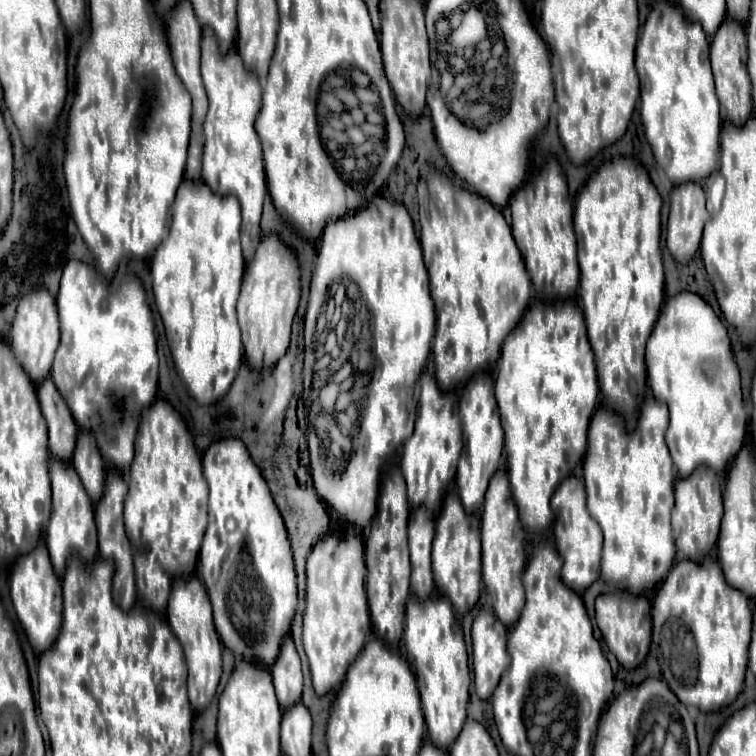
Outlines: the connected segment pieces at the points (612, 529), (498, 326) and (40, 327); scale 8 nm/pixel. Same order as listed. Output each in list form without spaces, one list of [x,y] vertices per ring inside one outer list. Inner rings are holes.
[[[647,398],[643,402],[637,428],[633,432],[625,430],[623,420],[609,412],[599,410],[589,428],[589,450],[583,460],[583,476],[587,488],[587,508],[589,514],[599,522],[603,530],[603,558],[601,558],[601,576],[603,580],[615,584],[623,592],[633,596],[647,594],[653,590],[671,570],[675,560],[675,540],[671,530],[671,512],[675,506],[673,486],[673,462],[665,444],[667,432],[667,406],[655,402],[655,398]]]
[[[425,172],[419,182],[419,222],[421,222],[421,248],[425,266],[431,280],[431,298],[437,312],[437,328],[432,341],[435,378],[441,390],[455,388],[467,382],[477,372],[489,372],[499,358],[505,336],[521,322],[529,298],[531,280],[515,246],[510,224],[503,214],[485,198],[463,188],[455,188],[441,172]]]
[[[39,288],[37,292],[23,296],[17,306],[17,314],[11,326],[11,350],[15,354],[15,360],[21,364],[21,368],[31,378],[31,382],[41,384],[51,372],[57,346],[59,346],[57,306],[55,306],[53,296],[45,288]]]

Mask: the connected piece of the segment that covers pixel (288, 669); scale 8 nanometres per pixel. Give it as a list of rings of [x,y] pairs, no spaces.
[[[291,636],[283,640],[281,654],[275,666],[271,668],[271,676],[273,676],[273,686],[281,710],[289,710],[291,706],[295,706],[295,702],[301,700],[301,692],[303,692],[301,660],[297,656]]]

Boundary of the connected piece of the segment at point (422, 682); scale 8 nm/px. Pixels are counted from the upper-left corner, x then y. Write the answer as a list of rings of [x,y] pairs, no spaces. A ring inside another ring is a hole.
[[[433,594],[427,602],[419,602],[411,596],[405,614],[403,640],[407,646],[407,660],[419,678],[417,688],[421,694],[421,706],[429,736],[437,748],[445,750],[455,742],[465,724],[471,684],[463,630],[453,614],[449,600],[441,594]]]

